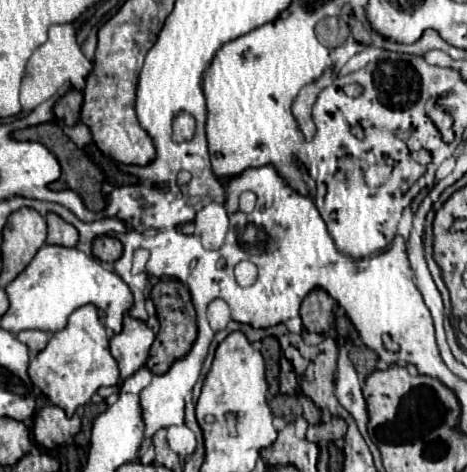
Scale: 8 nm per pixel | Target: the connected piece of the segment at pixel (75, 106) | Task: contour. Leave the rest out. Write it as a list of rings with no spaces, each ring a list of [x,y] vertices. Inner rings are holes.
[[[71,89],[69,93],[65,93],[63,97],[57,99],[53,111],[55,111],[55,117],[65,123],[65,125],[75,125],[79,121],[79,111],[81,111],[81,105],[83,105],[83,95],[81,91],[77,89]]]

